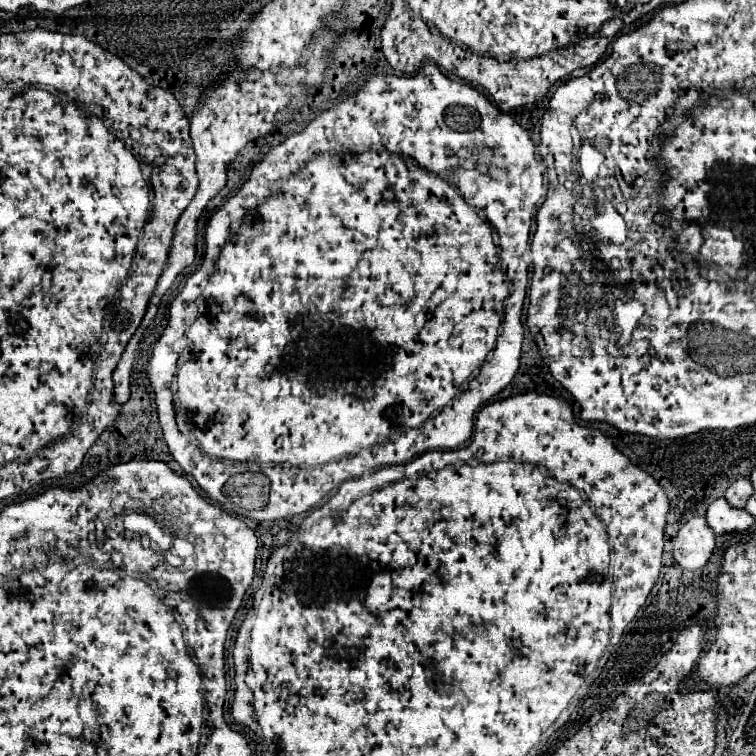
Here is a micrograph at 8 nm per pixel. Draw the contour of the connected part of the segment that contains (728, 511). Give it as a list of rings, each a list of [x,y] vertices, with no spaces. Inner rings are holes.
[[[720,497],[708,507],[706,521],[708,521],[708,527],[712,527],[712,531],[716,535],[722,535],[722,533],[750,529],[754,523],[754,517],[746,509],[730,507],[728,501],[724,497]]]

